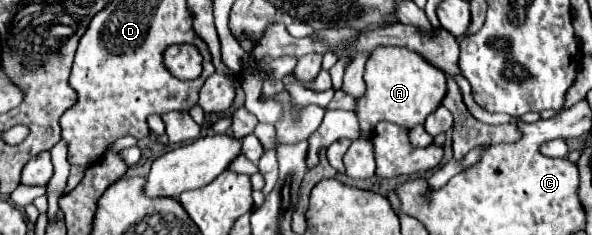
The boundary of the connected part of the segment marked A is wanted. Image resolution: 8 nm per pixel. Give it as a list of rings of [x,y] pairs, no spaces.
[[[377,47],[367,61],[365,83],[367,93],[359,99],[357,117],[361,129],[367,133],[371,133],[379,121],[389,121],[405,129],[423,125],[427,115],[441,105],[447,93],[447,75],[419,57],[419,53],[401,47]]]

